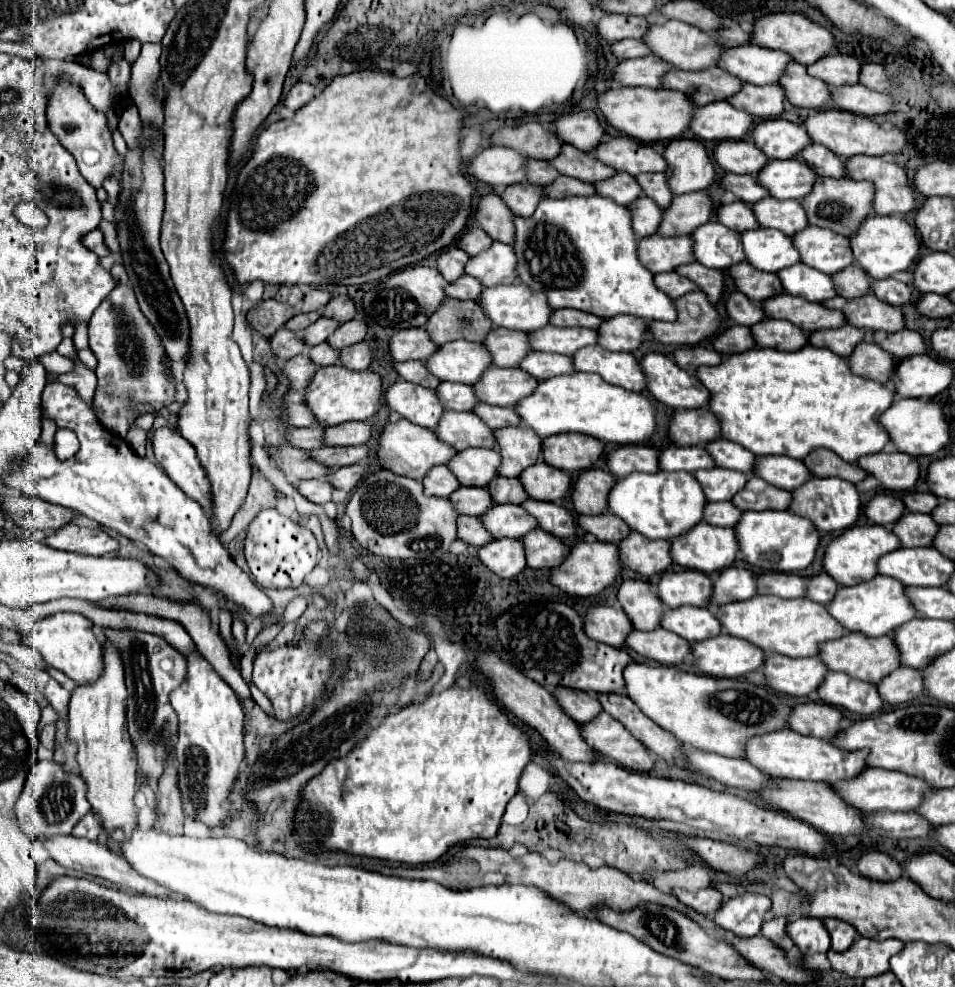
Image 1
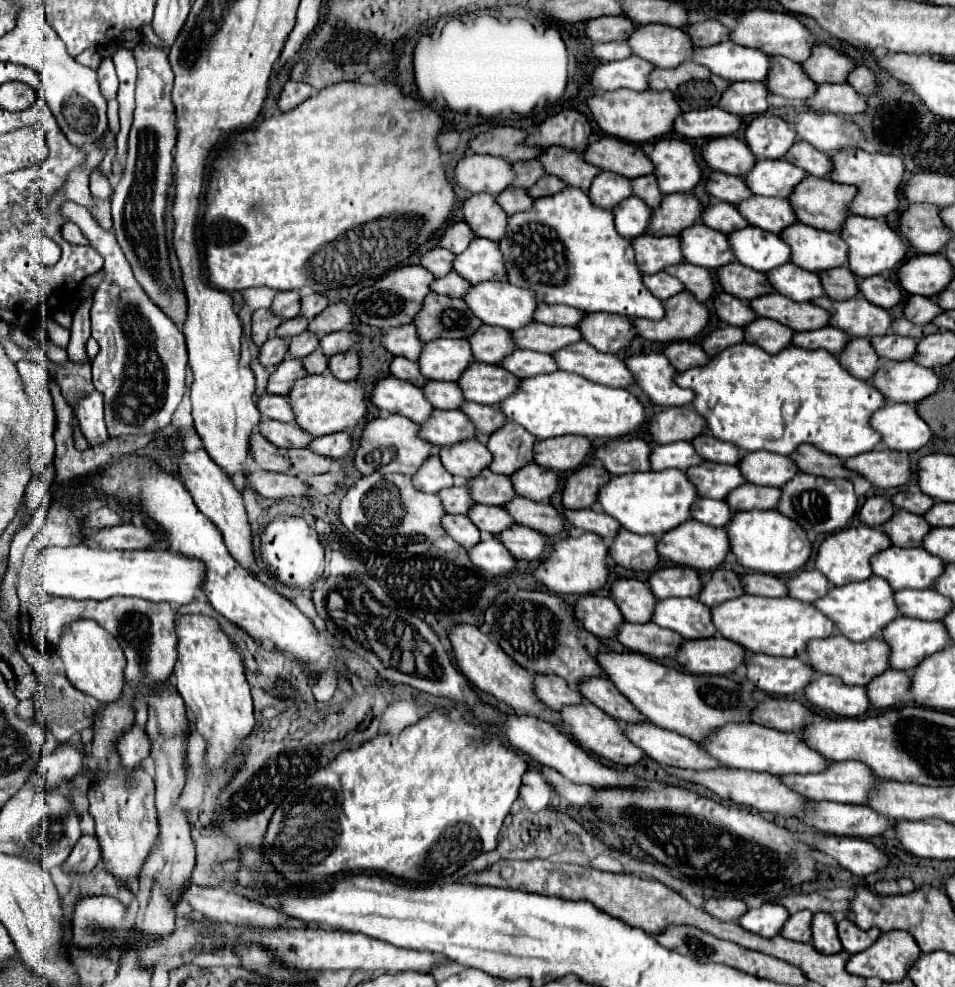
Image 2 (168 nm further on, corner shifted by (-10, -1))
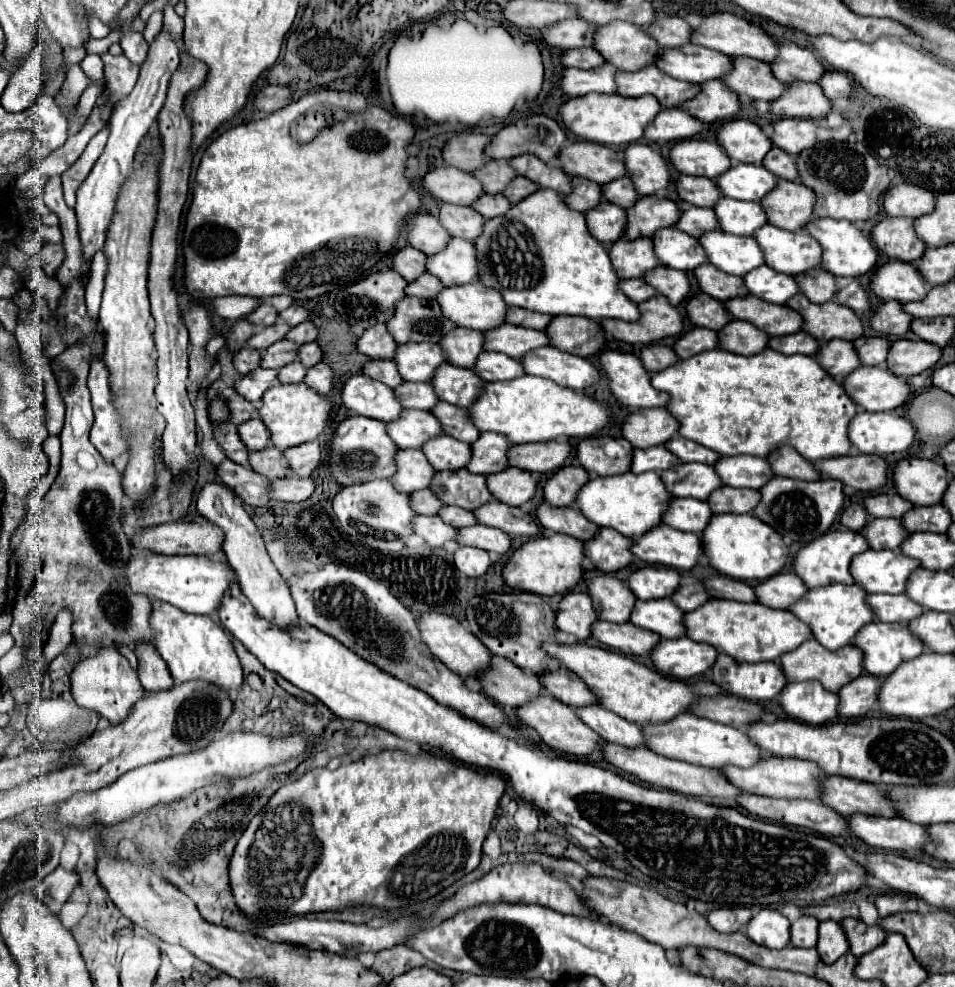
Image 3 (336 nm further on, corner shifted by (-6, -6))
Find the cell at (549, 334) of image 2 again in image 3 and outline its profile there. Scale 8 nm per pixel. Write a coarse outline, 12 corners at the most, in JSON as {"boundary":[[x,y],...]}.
{"boundary":[[501,325],[483,333],[487,351],[519,359],[549,345],[543,331]]}

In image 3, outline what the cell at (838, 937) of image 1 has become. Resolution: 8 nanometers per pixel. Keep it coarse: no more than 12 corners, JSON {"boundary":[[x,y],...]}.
{"boundary":[[849,917],[843,925],[855,957],[887,939],[883,927]]}

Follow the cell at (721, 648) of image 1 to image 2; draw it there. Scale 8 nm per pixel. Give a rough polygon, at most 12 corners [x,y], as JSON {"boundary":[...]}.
{"boundary":[[727,638],[687,640],[677,662],[691,674],[731,674],[745,648]]}

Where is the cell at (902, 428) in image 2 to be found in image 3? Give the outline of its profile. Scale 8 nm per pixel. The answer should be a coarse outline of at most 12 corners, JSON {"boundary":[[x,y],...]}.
{"boundary":[[859,411],[847,429],[859,453],[901,453],[915,437],[895,413]]}

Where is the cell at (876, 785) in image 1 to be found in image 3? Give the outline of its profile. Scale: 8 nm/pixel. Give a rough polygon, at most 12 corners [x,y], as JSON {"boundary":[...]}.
{"boundary":[[765,757],[719,769],[743,793],[819,801],[825,773],[809,761]]}

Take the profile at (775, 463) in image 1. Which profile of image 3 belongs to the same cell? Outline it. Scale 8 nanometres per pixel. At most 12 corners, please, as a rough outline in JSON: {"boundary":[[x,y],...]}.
{"boundary":[[719,457],[729,487],[761,489],[773,477],[761,457]]}

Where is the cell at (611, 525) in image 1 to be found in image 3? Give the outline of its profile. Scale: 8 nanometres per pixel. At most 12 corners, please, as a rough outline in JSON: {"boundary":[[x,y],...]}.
{"boundary":[[537,505],[541,527],[589,541],[597,525],[579,509]]}

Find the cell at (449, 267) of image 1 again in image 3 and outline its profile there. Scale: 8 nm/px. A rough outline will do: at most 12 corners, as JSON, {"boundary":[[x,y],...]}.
{"boundary":[[405,245],[391,259],[393,271],[415,281],[425,253]]}

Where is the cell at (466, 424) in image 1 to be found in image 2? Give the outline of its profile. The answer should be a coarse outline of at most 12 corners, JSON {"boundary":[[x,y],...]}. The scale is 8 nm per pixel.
{"boundary":[[433,410],[421,438],[453,446],[477,438],[461,410]]}

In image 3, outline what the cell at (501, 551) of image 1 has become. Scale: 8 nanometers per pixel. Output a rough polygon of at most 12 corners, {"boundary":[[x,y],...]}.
{"boundary":[[459,547],[455,567],[467,577],[481,577],[491,565],[487,551]]}

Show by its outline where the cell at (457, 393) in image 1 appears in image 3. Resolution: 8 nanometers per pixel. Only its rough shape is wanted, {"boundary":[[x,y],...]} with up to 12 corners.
{"boundary":[[431,383],[393,389],[403,407],[429,411],[439,399]]}

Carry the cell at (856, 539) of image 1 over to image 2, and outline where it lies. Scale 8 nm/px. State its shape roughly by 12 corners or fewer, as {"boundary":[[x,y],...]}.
{"boundary":[[881,528],[825,538],[815,566],[833,586],[871,578],[871,558],[891,546]]}

